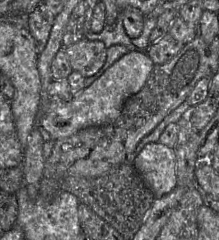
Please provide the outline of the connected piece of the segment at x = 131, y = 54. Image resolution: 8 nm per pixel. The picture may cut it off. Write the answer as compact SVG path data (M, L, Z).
M129 51L110 66L98 79L69 101L49 99L41 116L41 126L52 140L69 137L81 129L115 122L126 99L139 92L146 83L154 63L145 51Z

